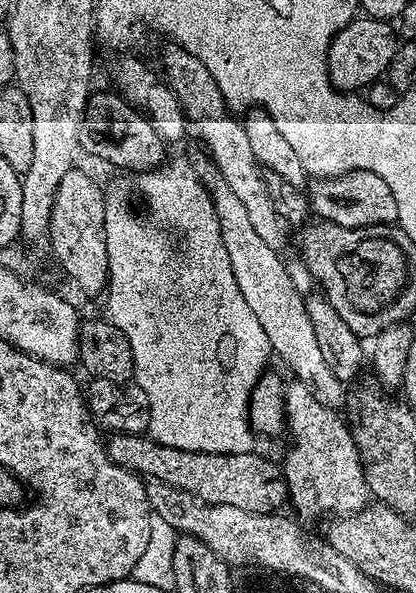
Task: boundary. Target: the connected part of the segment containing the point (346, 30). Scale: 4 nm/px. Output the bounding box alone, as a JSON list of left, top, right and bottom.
[327,17,399,93]

